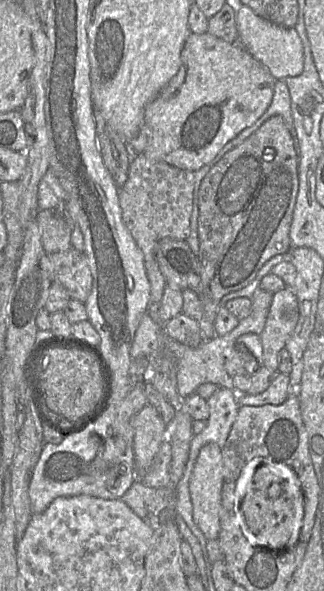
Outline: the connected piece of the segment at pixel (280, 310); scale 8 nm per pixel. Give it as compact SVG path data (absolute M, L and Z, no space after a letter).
M288 288L273 294L273 300L266 318L260 340L262 343L262 365L277 373L278 354L285 348L299 318L299 302Z

